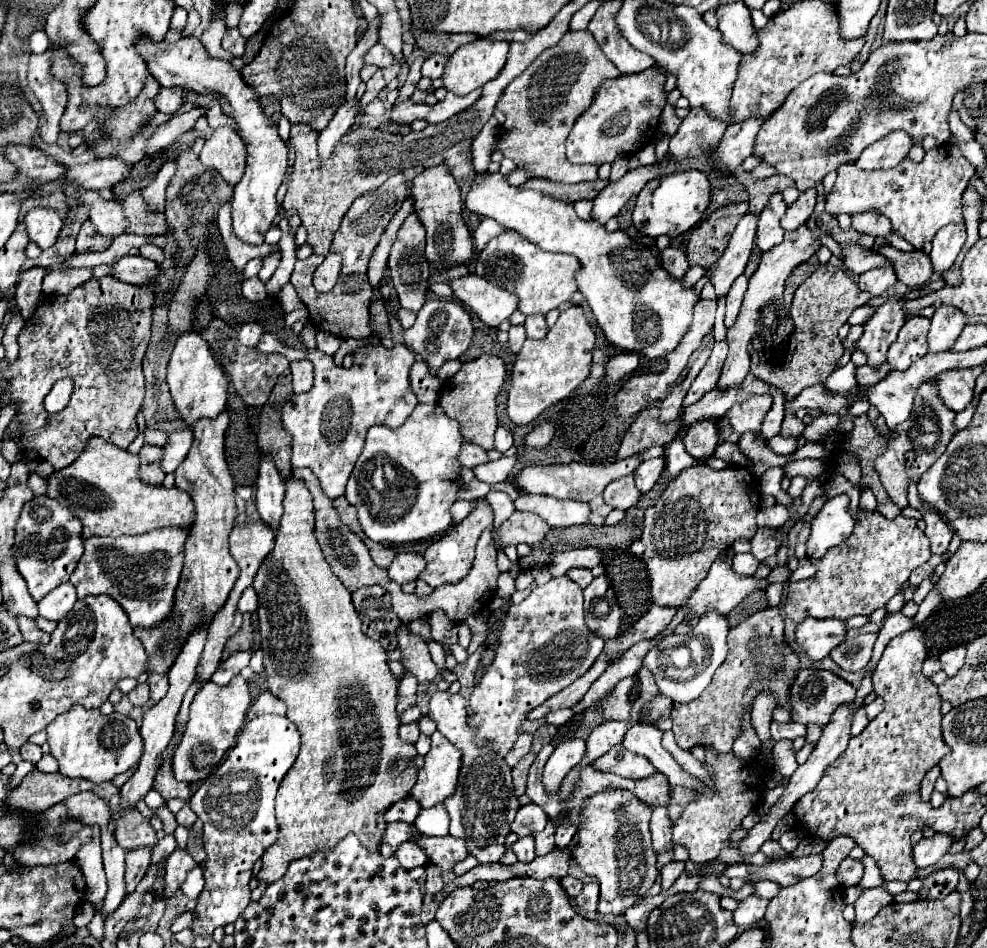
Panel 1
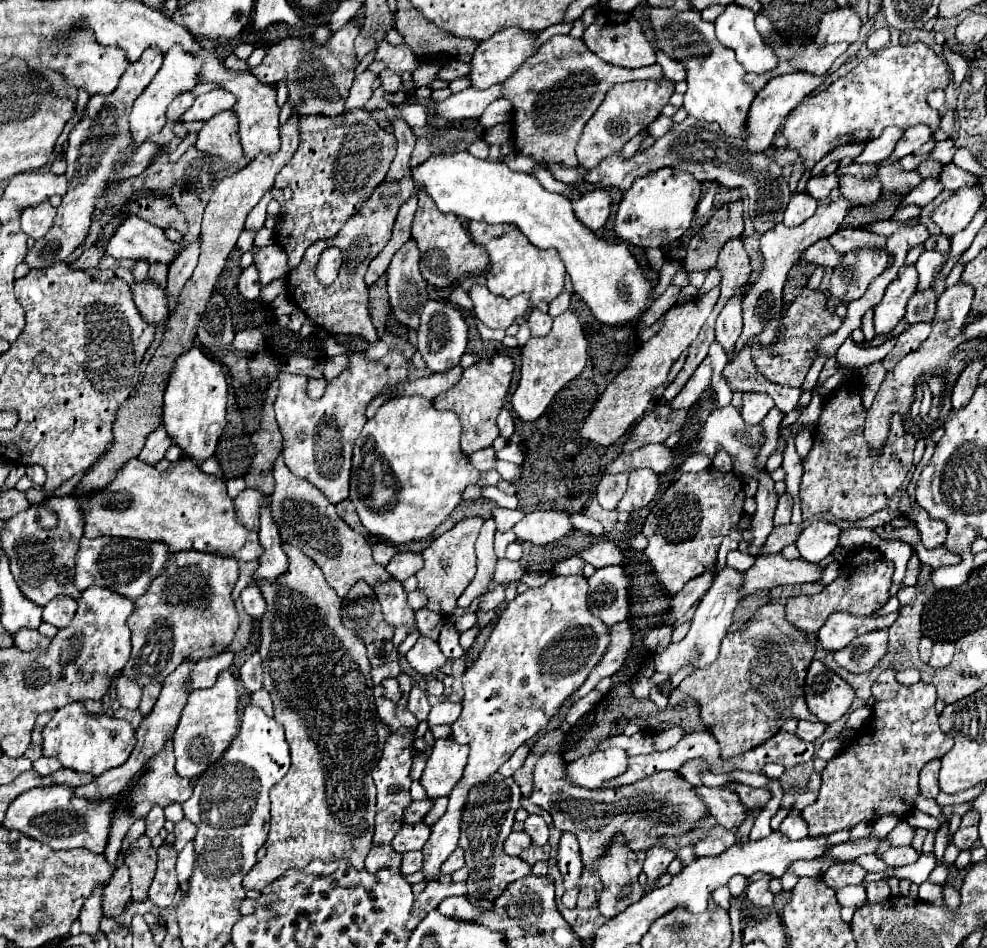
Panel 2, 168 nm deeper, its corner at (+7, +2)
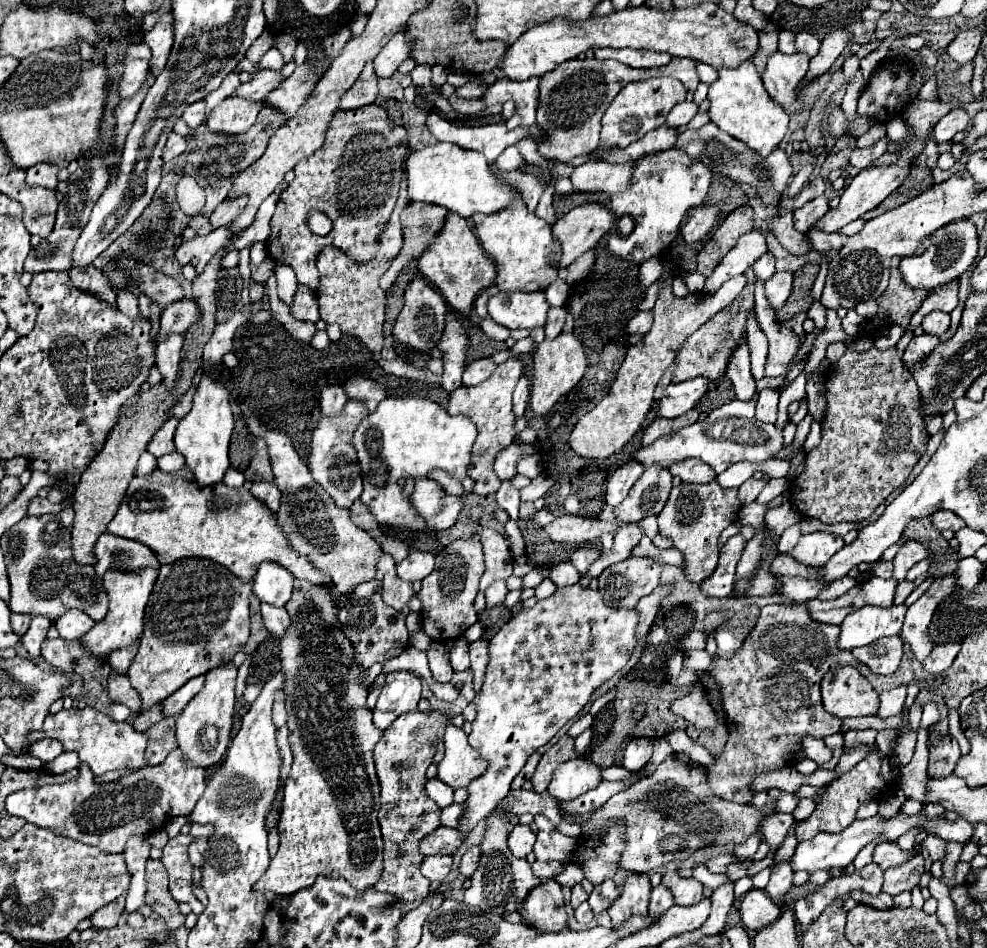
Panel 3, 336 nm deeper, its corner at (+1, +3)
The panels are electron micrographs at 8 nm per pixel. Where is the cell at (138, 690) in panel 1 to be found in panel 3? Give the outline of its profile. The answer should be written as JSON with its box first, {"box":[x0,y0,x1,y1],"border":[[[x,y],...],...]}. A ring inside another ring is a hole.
{"box":[108,671,140,711],"border":[[[116,671],[110,673],[110,679],[108,679],[108,695],[110,695],[112,703],[122,703],[122,705],[130,707],[130,711],[138,711],[140,697],[134,691],[134,687],[130,685],[130,681],[128,681],[126,675],[120,675]]]}

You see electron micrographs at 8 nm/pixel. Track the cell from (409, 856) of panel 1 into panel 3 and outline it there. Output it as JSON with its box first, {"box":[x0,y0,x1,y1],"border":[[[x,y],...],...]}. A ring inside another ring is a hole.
{"box":[422,855,452,881],"border":[[[432,855],[432,857],[424,857],[422,861],[422,875],[430,881],[444,881],[450,869],[452,869],[450,855]]]}

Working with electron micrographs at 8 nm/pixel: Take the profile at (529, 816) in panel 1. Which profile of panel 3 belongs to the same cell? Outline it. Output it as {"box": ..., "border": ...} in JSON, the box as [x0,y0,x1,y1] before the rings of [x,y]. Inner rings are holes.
{"box":[534,815,578,863],"border":[[[536,815],[534,823],[538,825],[538,835],[536,835],[536,845],[534,845],[534,853],[538,861],[564,863],[566,859],[572,857],[578,839],[562,835],[544,815]]]}

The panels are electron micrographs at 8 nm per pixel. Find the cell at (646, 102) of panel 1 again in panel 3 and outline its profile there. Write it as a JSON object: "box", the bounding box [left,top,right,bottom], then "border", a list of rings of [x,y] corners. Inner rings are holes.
{"box":[600,77,686,149],"border":[[[662,77],[662,79],[646,79],[638,83],[626,85],[612,105],[606,109],[604,119],[602,119],[602,135],[600,135],[600,147],[610,149],[610,147],[626,147],[632,141],[638,141],[644,137],[648,131],[664,125],[666,115],[670,109],[678,103],[686,101],[686,89],[684,85],[674,79],[674,77]]]}

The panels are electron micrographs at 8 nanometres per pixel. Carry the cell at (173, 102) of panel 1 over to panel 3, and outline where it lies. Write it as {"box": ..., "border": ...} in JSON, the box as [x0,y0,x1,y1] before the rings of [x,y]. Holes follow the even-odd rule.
{"box":[182,101,206,129],"border":[[[196,101],[194,105],[188,105],[184,115],[182,115],[182,119],[188,123],[190,129],[196,129],[198,125],[202,125],[204,119],[206,119],[206,105],[204,105],[204,101]]]}

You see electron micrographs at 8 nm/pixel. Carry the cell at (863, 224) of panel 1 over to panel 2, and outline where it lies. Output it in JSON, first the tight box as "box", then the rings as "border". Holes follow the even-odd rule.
{"box":[840,176,880,208],"border":[[[844,176],[840,194],[850,202],[852,208],[872,206],[880,198],[880,182],[866,182],[862,176]]]}

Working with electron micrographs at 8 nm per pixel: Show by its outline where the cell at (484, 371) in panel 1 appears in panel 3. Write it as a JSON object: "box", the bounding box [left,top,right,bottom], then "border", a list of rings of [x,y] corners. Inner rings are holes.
{"box":[446,359,522,495],"border":[[[508,359],[502,365],[498,365],[494,375],[488,377],[484,383],[480,383],[476,387],[462,385],[458,391],[454,391],[450,395],[450,403],[448,403],[446,411],[452,415],[466,415],[478,427],[478,437],[472,447],[472,457],[470,457],[470,465],[468,465],[468,477],[474,481],[476,495],[488,495],[488,493],[496,493],[500,489],[500,479],[496,477],[492,465],[494,465],[496,455],[516,441],[516,431],[514,431],[516,417],[512,411],[512,391],[514,391],[516,381],[520,379],[520,375],[522,375],[522,361]]]}

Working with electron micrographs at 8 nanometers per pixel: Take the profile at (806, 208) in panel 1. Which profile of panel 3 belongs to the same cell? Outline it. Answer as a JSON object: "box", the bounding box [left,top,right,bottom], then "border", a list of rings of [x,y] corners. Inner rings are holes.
{"box":[794,195,828,233],"border":[[[822,195],[822,197],[816,197],[814,201],[802,205],[800,209],[794,211],[794,227],[796,231],[800,233],[806,233],[810,231],[810,227],[820,221],[824,215],[828,213],[828,199]]]}

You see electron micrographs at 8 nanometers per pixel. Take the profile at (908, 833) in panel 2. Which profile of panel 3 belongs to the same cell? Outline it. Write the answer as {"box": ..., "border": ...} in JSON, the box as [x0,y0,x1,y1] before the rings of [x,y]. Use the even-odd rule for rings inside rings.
{"box":[924,837,946,861],"border":[[[926,837],[924,845],[926,845],[932,861],[944,861],[944,857],[946,857],[946,841],[942,841],[938,837]]]}

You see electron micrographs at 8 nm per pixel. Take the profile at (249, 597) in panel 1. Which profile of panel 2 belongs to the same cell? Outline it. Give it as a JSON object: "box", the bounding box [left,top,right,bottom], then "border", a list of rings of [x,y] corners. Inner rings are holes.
{"box":[240,584,264,620],"border":[[[250,584],[248,588],[244,588],[242,594],[240,594],[240,598],[242,598],[244,610],[246,610],[248,616],[252,616],[254,620],[258,620],[264,614],[264,598],[262,598],[260,588],[256,584]]]}

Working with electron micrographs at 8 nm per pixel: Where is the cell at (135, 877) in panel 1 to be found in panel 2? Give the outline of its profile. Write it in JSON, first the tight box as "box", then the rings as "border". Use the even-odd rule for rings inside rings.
{"box":[102,864,130,918],"border":[[[122,864],[120,868],[116,868],[114,876],[104,888],[104,902],[102,902],[104,916],[110,916],[110,918],[120,916],[124,904],[130,900],[130,888],[126,888],[128,884],[130,884],[130,872],[128,872],[128,866]]]}

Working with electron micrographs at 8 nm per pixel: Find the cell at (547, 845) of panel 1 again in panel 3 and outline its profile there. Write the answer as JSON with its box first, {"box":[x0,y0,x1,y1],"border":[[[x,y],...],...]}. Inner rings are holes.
{"box":[532,861,564,881],"border":[[[536,861],[532,865],[532,871],[534,871],[534,875],[540,881],[552,881],[552,879],[556,879],[564,871],[564,865],[560,861],[552,861],[552,863],[540,863],[540,861]]]}

